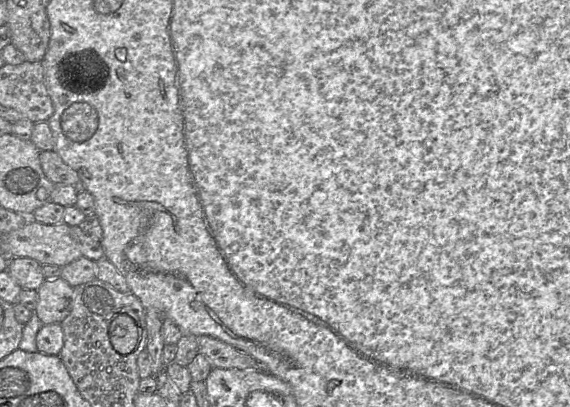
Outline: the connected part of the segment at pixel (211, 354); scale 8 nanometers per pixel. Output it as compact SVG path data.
M198 336L198 352L209 360L213 368L263 369L257 360L219 339Z

